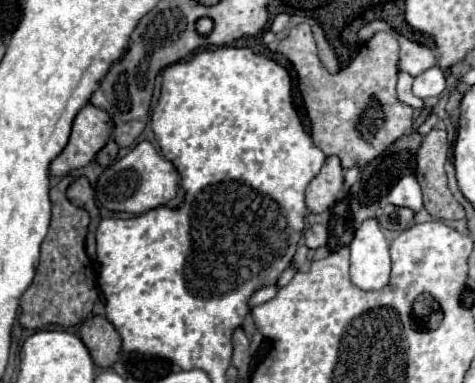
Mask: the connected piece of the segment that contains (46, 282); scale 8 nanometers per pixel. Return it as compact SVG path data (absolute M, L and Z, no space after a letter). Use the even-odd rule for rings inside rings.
M64 176L52 190L50 190L50 202L52 202L52 222L46 240L42 242L42 256L40 266L36 270L36 278L32 286L24 292L20 298L22 314L18 318L20 326L28 330L40 330L42 326L58 324L58 326L76 326L80 324L90 312L98 298L98 290L94 286L94 278L88 276L86 266L90 264L90 258L84 252L84 238L86 228L90 222L90 216L84 208L78 208L68 202L66 188L70 186L74 178Z

